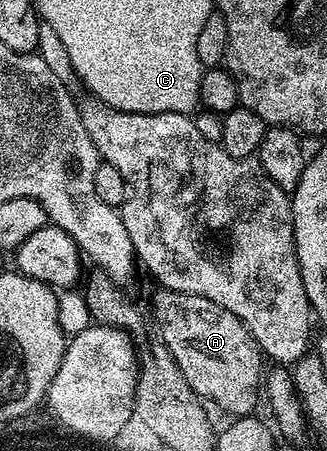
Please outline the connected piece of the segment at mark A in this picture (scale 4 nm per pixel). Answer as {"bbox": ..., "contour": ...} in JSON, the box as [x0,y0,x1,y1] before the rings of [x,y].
{"bbox":[153,288,263,417],"contour":[[[161,288],[153,296],[153,304],[153,316],[161,331],[159,339],[175,358],[179,370],[183,370],[187,386],[206,401],[214,400],[223,411],[230,412],[230,417],[250,415],[263,384],[263,353],[245,323],[235,318],[231,310],[223,310],[223,306],[215,306],[215,302],[207,298],[199,298],[199,294]]]}

